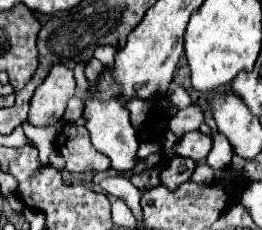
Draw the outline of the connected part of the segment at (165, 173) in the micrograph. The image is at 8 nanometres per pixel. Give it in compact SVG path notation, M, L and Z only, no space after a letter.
M174 155L174 159L170 159L168 165L162 169L160 179L162 179L162 183L164 183L166 187L174 189L176 185L180 185L180 183L184 183L184 181L190 181L190 177L192 177L196 165L198 165L196 161L190 161L190 159L186 159L186 157Z

